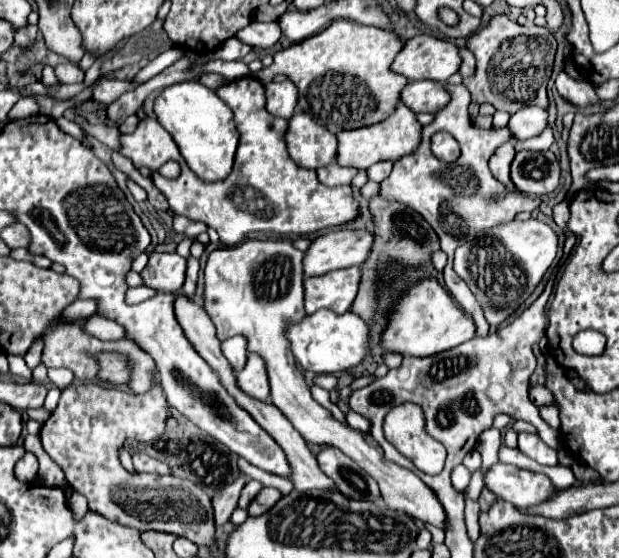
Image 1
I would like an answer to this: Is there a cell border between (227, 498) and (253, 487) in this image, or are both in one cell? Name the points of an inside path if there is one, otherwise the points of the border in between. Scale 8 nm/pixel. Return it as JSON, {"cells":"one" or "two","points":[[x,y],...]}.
{"cells":"two","points":[[238,506],[238,501],[242,489],[249,483],[249,480]]}

